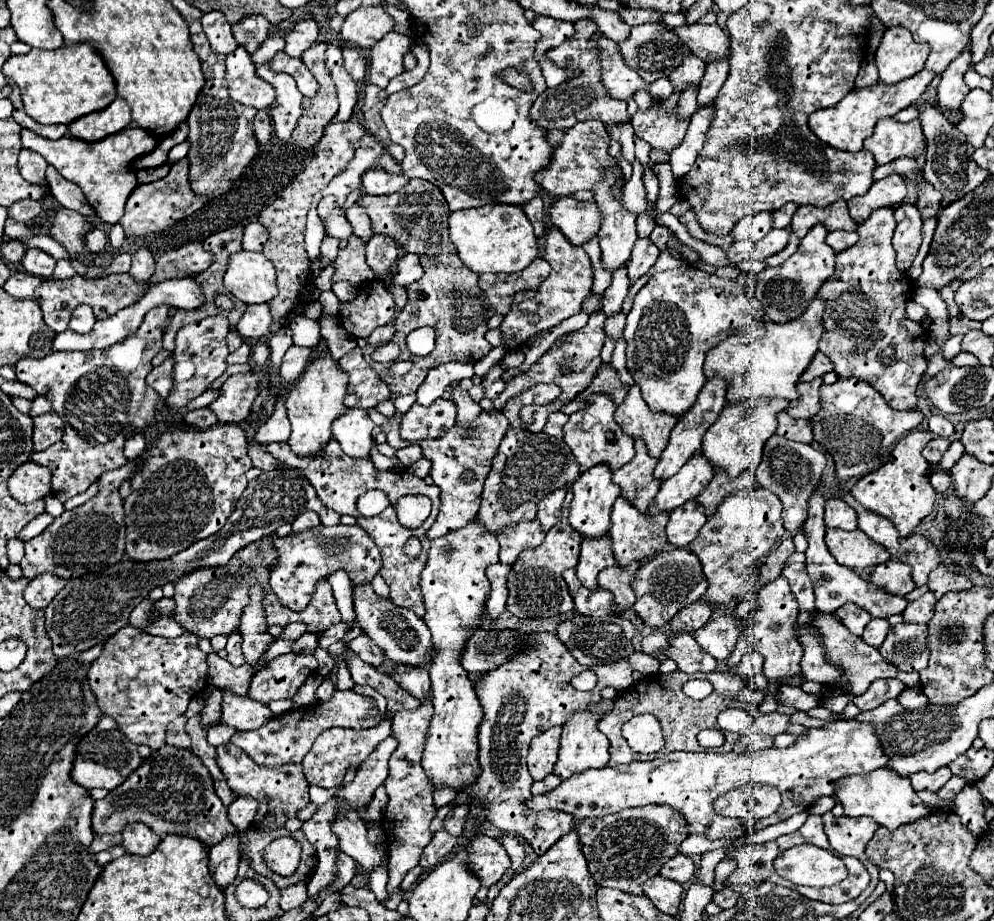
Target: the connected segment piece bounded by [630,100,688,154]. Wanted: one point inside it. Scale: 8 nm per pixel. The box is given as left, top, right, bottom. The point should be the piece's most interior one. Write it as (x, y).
(663, 131)

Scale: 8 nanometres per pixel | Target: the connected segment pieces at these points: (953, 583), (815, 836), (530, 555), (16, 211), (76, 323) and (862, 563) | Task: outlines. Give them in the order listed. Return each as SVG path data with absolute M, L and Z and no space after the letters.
M938 566L938 568L934 568L932 572L930 572L930 576L928 576L928 588L936 594L936 600L938 598L942 598L946 592L958 592L958 590L968 590L968 588L972 588L972 582L966 578L966 576L962 576L962 574L956 574L956 572L952 572L950 568L946 568L946 566Z
M810 814L808 820L802 824L802 828L798 828L796 832L786 834L786 836L782 836L782 840L774 840L768 844L814 844L814 846L830 850L828 838L822 830L822 818L814 816L814 814Z
M568 490L566 500L562 504L560 522L545 535L544 542L538 548L524 550L510 570L510 576L508 576L510 594L508 594L506 610L512 612L516 618L548 618L548 616L558 616L574 610L574 602L562 578L564 570L574 568L578 564L580 540L582 540L582 536L568 526L570 500L572 500L572 490Z
M20 200L16 204L12 204L8 208L8 218L10 220L18 220L18 222L26 222L26 220L32 220L34 216L38 216L42 210L40 202L36 200Z
M78 306L70 318L70 328L82 334L82 332L92 330L94 322L96 322L96 318L92 314L92 308L90 306Z
M828 528L826 546L838 564L848 566L858 572L890 560L888 550L884 550L884 546L872 542L862 530L846 532L846 530L838 530L838 528Z

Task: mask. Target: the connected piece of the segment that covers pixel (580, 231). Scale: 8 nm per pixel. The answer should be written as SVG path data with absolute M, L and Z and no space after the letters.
M570 196L552 204L550 220L576 246L584 244L600 230L600 212L596 202L580 202Z

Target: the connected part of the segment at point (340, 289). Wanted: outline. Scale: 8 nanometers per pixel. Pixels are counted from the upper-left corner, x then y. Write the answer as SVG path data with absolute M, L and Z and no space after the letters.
M340 281L332 285L332 291L336 294L341 302L346 302L356 297L358 289L349 281Z

